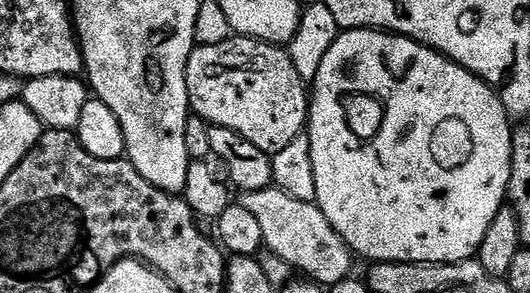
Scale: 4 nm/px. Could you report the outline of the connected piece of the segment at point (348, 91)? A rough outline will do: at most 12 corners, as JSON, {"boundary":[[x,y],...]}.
{"boundary":[[346,29],[315,203],[365,262],[471,261],[514,125],[424,45]]}

